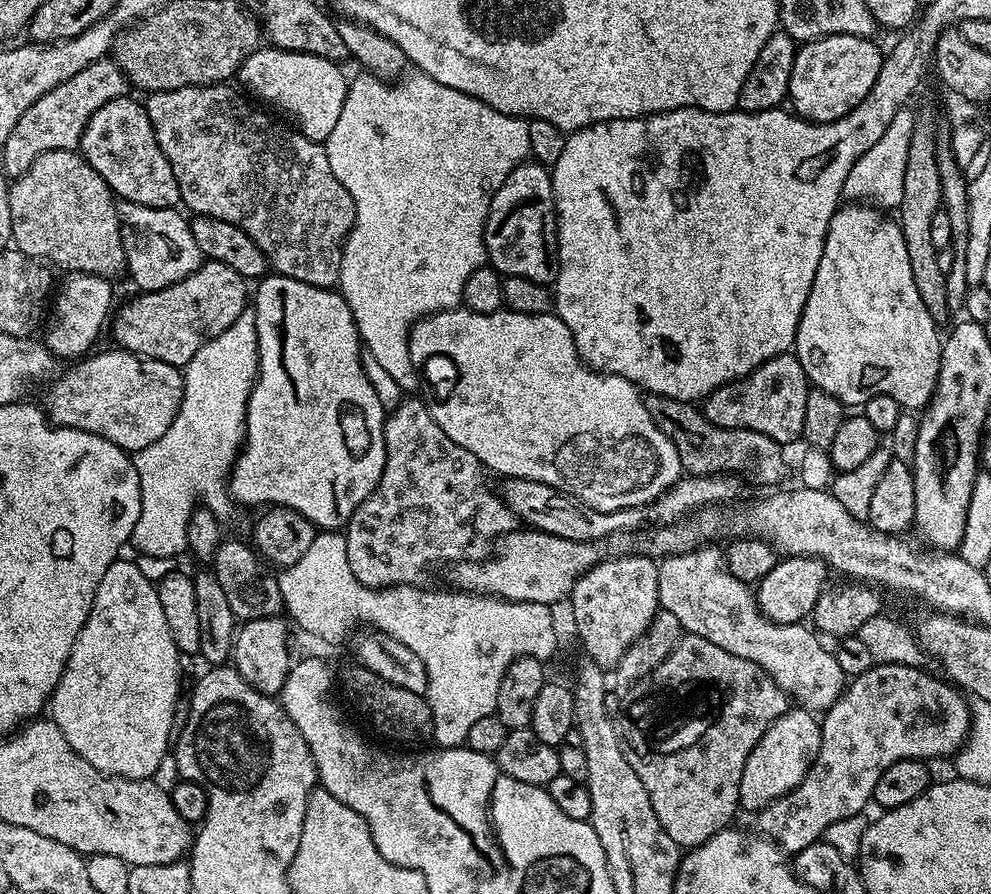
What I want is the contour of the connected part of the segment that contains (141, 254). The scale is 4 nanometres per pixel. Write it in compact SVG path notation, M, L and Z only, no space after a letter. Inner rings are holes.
M120 200L116 213L120 219L126 272L132 275L140 292L162 290L166 286L182 282L200 268L202 257L198 242L194 242L189 217L183 211L176 208L138 206L129 200Z

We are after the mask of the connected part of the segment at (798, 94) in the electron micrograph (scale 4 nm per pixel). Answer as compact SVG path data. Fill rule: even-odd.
M842 34L801 43L790 70L788 100L791 111L814 124L829 124L850 114L850 110L870 94L874 82L878 82L884 52L876 42L867 36Z

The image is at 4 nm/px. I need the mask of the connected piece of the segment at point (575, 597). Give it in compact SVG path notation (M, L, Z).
M643 554L631 555L609 555L599 560L579 576L570 593L572 624L584 647L583 655L605 670L613 668L622 654L647 630L660 608L657 561Z

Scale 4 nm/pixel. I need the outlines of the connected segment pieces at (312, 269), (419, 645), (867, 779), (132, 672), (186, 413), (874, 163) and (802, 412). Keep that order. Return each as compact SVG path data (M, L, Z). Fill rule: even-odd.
M227 83L186 86L178 90L154 92L147 97L148 117L154 126L158 146L162 146L162 154L166 154L166 162L170 162L170 170L174 170L174 178L178 178L178 190L183 207L189 213L213 216L222 222L230 222L234 226L246 230L246 234L250 234L250 238L254 238L258 250L262 250L262 254L267 258L273 273L289 276L298 282L306 282L310 286L318 286L319 288L332 288L339 285L340 259L344 253L344 242L348 239L348 231L354 226L354 218L356 217L354 198L350 198L346 186L342 186L342 182L338 182L338 178L334 178L334 170L330 170L330 158L326 158L326 150L321 141L306 138L301 132L295 131L291 127L288 129L283 128L280 124L272 124L271 118L266 113L251 108L234 89L228 87L232 86Z
M336 530L321 531L314 538L310 550L306 550L298 562L279 573L278 581L283 611L290 617L291 623L295 627L297 624L302 631L320 640L340 640L357 626L367 626L402 642L402 646L422 658L422 666L428 675L426 699L432 711L431 739L437 740L435 743L442 748L461 747L468 739L470 725L495 713L498 686L502 686L502 674L506 674L506 666L510 666L510 662L520 656L537 656L548 662L556 652L556 624L552 621L553 609L549 605L502 600L498 596L478 596L459 590L453 593L424 592L428 590L404 584L391 588L368 588L354 578L346 558L346 542Z
M873 663L872 668L866 670L866 674L851 677L847 681L846 687L840 697L823 713L820 720L820 752L816 755L816 761L810 766L810 770L803 782L794 790L787 792L782 798L778 798L773 804L767 804L765 808L760 809L758 819L760 819L761 829L759 828L759 831L767 839L776 843L785 853L795 854L795 852L802 850L806 846L810 846L816 840L824 839L824 832L830 830L830 826L834 826L834 822L842 822L843 820L849 820L852 816L861 815L865 811L863 808L866 806L869 807L872 795L874 794L874 786L878 783L878 778L882 778L882 773L890 766L894 766L894 762L902 762L903 760L932 762L935 756L955 757L956 753L964 747L964 742L968 738L968 730L972 727L972 710L969 701L966 699L965 693L957 688L955 684L944 678L939 680L938 677L931 676L930 673L924 671L923 667Z
M118 558L114 561L110 566L110 570L106 570L106 574L102 574L102 582L98 582L98 594L94 594L94 606L90 610L90 618L86 618L86 626L82 626L82 630L74 642L74 650L70 650L70 658L66 662L66 670L58 682L58 686L52 691L52 695L50 697L50 718L55 722L55 724L57 724L57 726L60 727L62 734L66 734L66 742L71 746L71 748L73 748L79 756L86 758L86 762L90 762L90 766L94 766L94 770L103 772L106 776L121 776L127 780L147 780L157 775L155 772L159 770L160 763L164 760L164 755L166 755L167 752L169 755L170 752L170 741L174 736L174 728L172 732L172 719L176 716L176 699L180 696L180 660L182 661L182 653L176 649L176 643L170 634L170 626L166 626L166 614L162 614L162 602L156 593L157 585L154 583L154 580L151 580L151 578L148 577L134 561L124 559L125 558Z
M245 310L238 314L238 318L234 318L234 326L226 326L218 338L203 344L198 354L194 354L194 358L183 365L184 397L174 422L170 422L170 430L166 430L158 442L150 442L150 446L132 456L132 467L135 468L140 483L142 510L132 531L131 547L136 547L148 556L176 556L187 549L186 526L190 514L198 507L198 502L219 518L226 517L227 512L234 508L234 501L228 494L228 477L232 474L232 466L244 443L248 396L258 379L259 363L256 314L255 311Z
M907 107L894 114L894 122L886 126L886 134L870 146L856 159L850 174L846 174L844 196L852 202L863 202L881 210L899 209L902 202L902 182L905 177L907 148L910 146L911 134L916 126L917 117L911 116Z
M786 351L770 358L750 374L718 386L718 390L704 397L702 411L704 417L714 422L714 426L758 430L758 434L766 434L766 438L781 446L788 446L791 440L799 441L804 435L808 391L810 385L807 374L802 370L796 355Z

